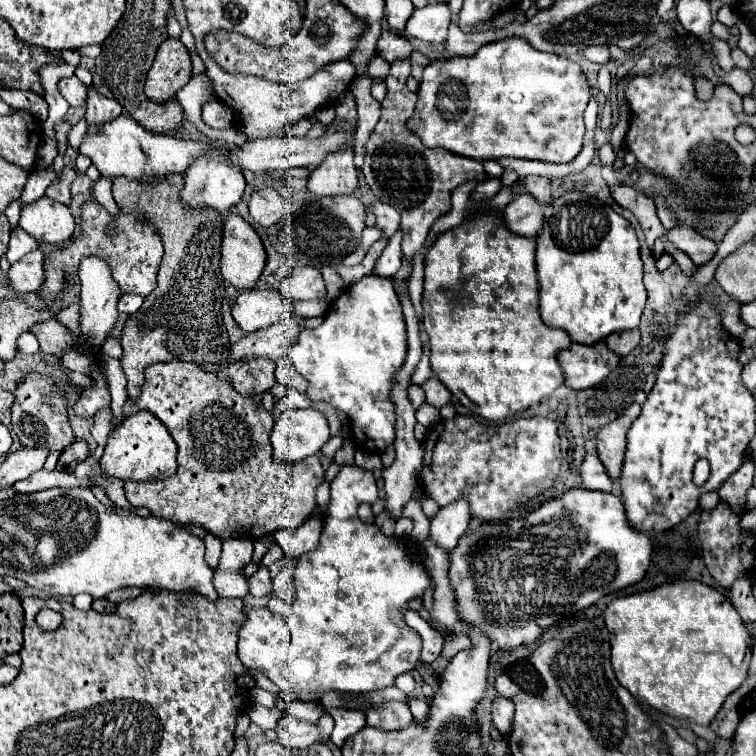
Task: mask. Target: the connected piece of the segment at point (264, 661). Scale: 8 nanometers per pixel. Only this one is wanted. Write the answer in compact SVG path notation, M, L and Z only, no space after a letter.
M342 466L338 476L334 478L334 482L330 484L330 504L328 504L328 512L324 516L324 530L320 536L320 544L316 550L300 556L294 564L294 584L296 584L296 598L292 602L292 612L296 614L296 622L286 622L285 619L277 614L273 614L267 607L254 608L248 610L248 622L242 626L240 630L240 640L238 640L238 658L248 666L248 668L264 668L266 674L270 676L270 680L286 694L296 694L302 702L320 702L320 698L328 692L328 690L336 690L336 692L350 692L350 694L364 694L364 692L374 692L374 690L382 690L394 684L396 676L410 672L416 668L416 664L420 662L420 653L422 648L422 638L416 630L412 630L406 622L404 622L404 608L408 606L408 602L420 598L428 588L434 588L434 580L428 574L424 562L416 556L412 556L412 552L408 550L408 540L406 538L398 538L398 536L388 536L384 534L376 524L366 524L358 518L356 510L360 504L374 504L378 500L378 488L376 488L376 480L374 474L370 470L364 470L360 466Z

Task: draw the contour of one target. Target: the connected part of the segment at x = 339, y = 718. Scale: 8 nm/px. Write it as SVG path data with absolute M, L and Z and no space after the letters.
M330 712L334 718L334 732L330 736L336 748L342 748L348 738L358 734L366 726L366 716L362 712Z

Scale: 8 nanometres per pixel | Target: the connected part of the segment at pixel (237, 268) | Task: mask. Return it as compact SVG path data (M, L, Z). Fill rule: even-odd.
M232 214L222 228L222 260L220 270L238 290L250 290L260 278L266 262L264 246L254 228L240 216Z

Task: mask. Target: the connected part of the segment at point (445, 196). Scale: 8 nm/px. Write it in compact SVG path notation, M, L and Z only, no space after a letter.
M392 62L390 74L386 76L388 94L382 100L380 120L366 142L364 154L364 178L380 202L392 204L402 214L402 256L410 262L422 250L434 220L450 210L450 192L468 180L486 178L480 160L452 154L444 148L424 148L422 140L408 130L406 120L414 114L416 94L408 90L406 78L410 76L410 62Z

